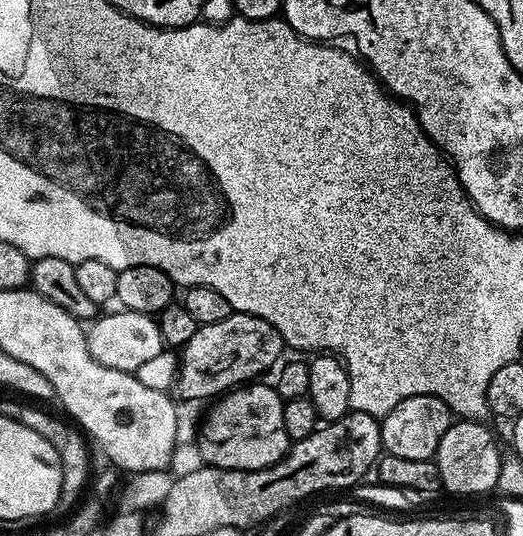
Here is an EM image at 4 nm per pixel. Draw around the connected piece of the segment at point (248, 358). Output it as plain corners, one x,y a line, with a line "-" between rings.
231,313
224,317
224,321
203,323
180,349
178,376
174,379
173,394
179,400
213,400
239,385
265,376
262,374
283,358
282,351
284,352
284,344
280,333
268,321
255,315

